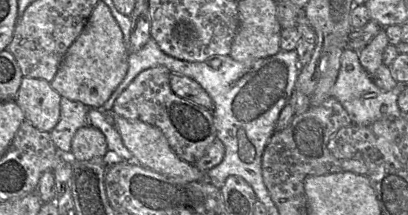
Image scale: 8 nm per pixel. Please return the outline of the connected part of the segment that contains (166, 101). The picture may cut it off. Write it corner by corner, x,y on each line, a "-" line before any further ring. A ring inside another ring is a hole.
165,66
142,71
116,99
112,111
125,119
158,127
172,150
182,160
195,165
217,139
212,111
177,96
170,87
171,73

